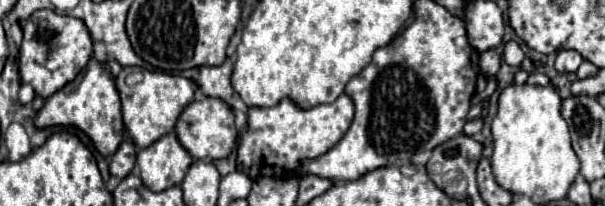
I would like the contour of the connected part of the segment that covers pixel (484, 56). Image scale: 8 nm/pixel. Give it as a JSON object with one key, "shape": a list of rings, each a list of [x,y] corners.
{"shape":[[[486,50],[486,52],[480,54],[480,64],[478,66],[480,66],[480,72],[484,76],[494,76],[498,72],[500,64],[502,64],[502,58],[496,50]]]}

